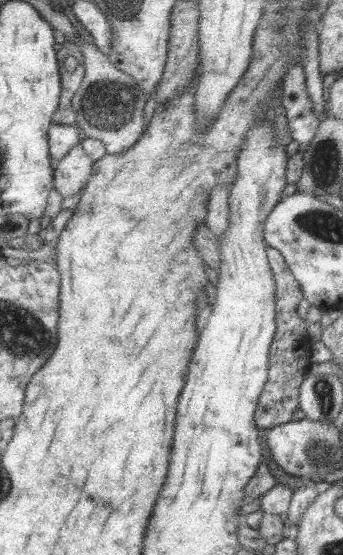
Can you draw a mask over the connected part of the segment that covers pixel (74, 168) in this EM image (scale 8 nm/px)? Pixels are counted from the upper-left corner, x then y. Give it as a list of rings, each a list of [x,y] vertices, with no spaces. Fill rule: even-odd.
[[[79,144],[73,148],[55,169],[56,190],[65,198],[81,195],[83,189],[91,183],[95,172],[96,160],[87,152],[87,149]]]

